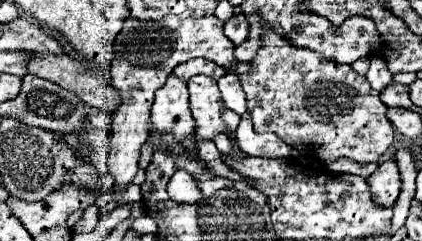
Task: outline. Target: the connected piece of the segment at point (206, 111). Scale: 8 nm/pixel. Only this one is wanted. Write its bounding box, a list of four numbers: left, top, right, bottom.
[187,75,241,141]

